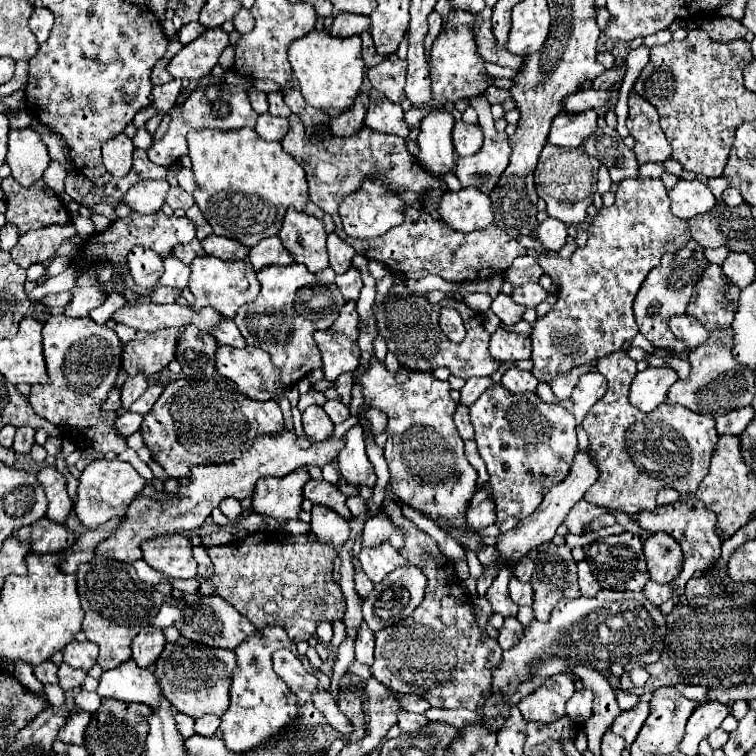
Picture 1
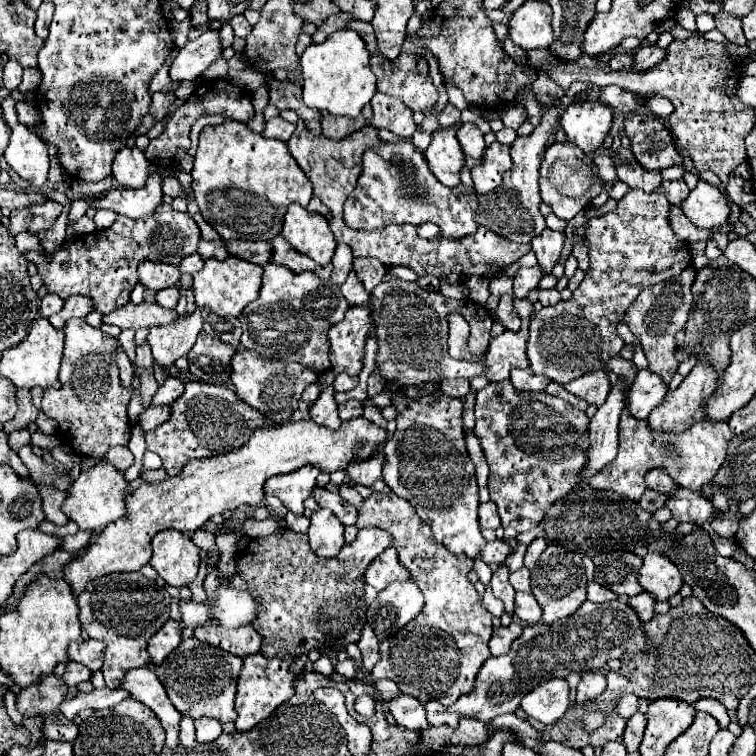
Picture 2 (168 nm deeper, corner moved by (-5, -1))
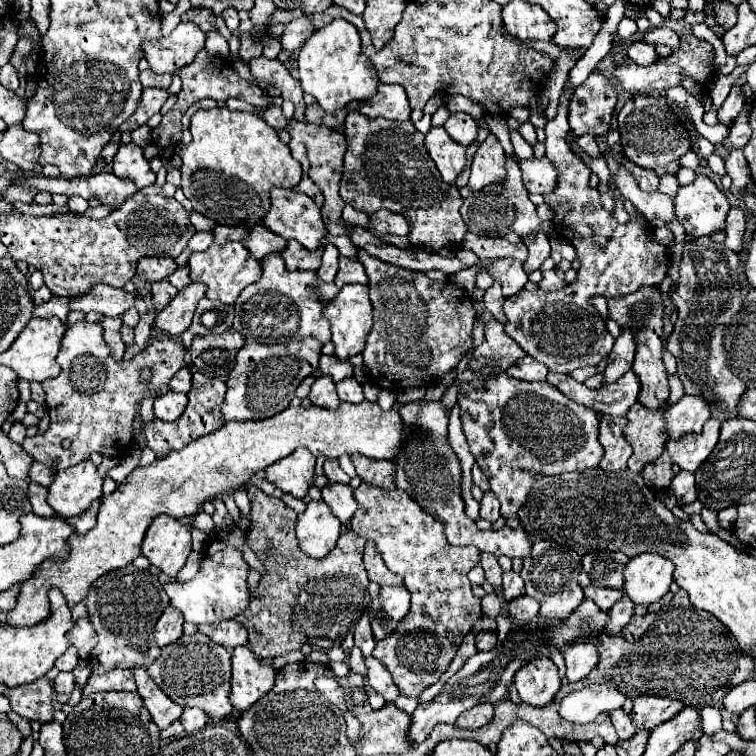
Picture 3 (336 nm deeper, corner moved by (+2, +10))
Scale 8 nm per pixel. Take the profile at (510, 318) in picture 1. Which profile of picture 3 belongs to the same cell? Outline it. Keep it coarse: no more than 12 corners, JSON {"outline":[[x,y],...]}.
{"outline":[[497,281],[485,291],[483,301],[497,321],[505,323],[503,293]]}

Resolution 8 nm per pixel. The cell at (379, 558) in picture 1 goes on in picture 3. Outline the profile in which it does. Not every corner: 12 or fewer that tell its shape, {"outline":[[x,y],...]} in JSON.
{"outline":[[367,541],[363,561],[377,585],[403,585],[391,573],[375,543]]}

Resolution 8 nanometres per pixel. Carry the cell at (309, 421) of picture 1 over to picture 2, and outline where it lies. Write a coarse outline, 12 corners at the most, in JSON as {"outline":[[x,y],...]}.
{"outline":[[334,388],[322,390],[310,406],[310,418],[338,430],[338,404]]}

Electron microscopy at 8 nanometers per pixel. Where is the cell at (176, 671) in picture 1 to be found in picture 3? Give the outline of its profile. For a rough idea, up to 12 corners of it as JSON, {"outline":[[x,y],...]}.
{"outline":[[203,633],[163,647],[147,673],[181,707],[233,711],[231,653]]}

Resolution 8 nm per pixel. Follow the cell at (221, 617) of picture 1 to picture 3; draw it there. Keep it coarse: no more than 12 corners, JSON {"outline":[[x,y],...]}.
{"outline":[[233,619],[201,625],[217,645],[247,645],[247,629]]}

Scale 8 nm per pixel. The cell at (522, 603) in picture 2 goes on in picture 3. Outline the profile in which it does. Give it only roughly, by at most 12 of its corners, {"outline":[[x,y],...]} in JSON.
{"outline":[[523,595],[509,601],[507,611],[517,621],[539,615],[539,603]]}

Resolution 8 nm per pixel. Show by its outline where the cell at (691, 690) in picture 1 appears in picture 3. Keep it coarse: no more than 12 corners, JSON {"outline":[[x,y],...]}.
{"outline":[[715,707],[701,711],[701,725],[707,735],[721,729],[721,711]]}

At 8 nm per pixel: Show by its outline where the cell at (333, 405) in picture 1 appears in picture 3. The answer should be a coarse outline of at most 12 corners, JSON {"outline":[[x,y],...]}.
{"outline":[[355,377],[337,383],[341,401],[361,403],[363,389]]}

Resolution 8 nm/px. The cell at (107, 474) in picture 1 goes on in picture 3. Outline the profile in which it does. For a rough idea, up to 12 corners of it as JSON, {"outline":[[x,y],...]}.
{"outline":[[87,459],[55,473],[47,501],[73,517],[103,497]]}

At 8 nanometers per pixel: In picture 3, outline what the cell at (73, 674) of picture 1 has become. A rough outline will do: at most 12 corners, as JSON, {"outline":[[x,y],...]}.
{"outline":[[71,645],[55,663],[59,671],[73,671],[79,661]]}

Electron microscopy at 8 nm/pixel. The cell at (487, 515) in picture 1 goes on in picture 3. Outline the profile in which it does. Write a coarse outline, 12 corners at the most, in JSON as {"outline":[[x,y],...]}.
{"outline":[[493,491],[481,499],[481,517],[495,523],[499,513],[499,499]]}

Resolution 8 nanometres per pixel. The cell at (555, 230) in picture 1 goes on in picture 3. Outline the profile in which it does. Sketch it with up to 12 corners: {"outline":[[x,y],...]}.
{"outline":[[533,233],[523,241],[529,249],[525,273],[539,269],[551,247],[545,233]]}

